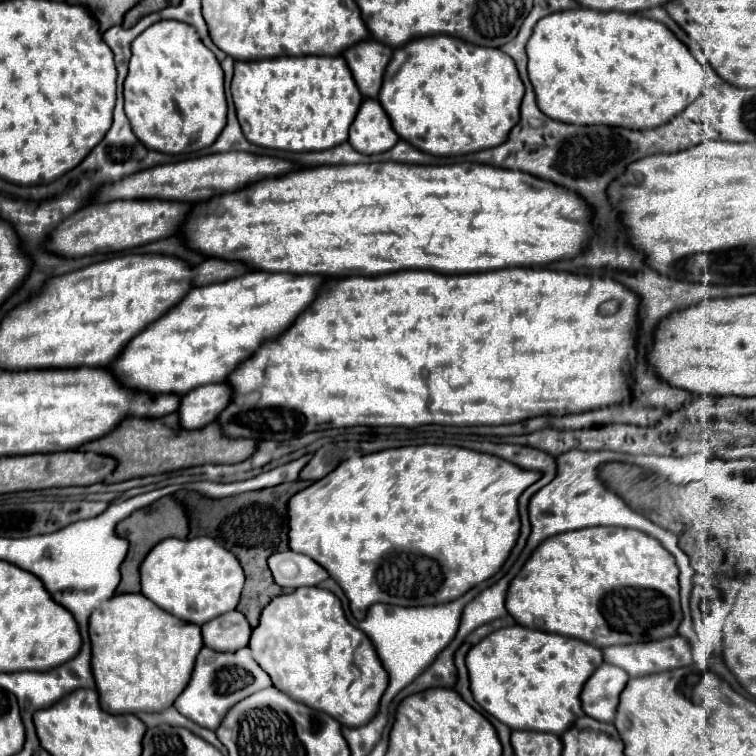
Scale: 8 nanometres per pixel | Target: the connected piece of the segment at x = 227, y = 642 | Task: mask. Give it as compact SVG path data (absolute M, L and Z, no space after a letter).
M228 611L202 625L204 645L216 651L236 651L250 641L250 625L240 611Z

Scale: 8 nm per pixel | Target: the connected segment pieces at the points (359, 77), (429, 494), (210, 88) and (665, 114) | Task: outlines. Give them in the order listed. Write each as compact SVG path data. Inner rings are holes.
M374 39L362 41L344 53L354 81L366 99L376 99L388 57L392 57L392 49L388 45L380 45Z
M426 444L416 446L404 446L400 449L384 449L378 453L362 455L362 457L350 457L342 461L332 473L322 477L320 481L312 483L310 487L298 491L288 499L288 547L296 553L304 553L318 561L328 575L342 587L344 595L350 601L352 615L362 621L364 613L374 603L390 603L390 605L404 605L404 607L416 607L416 605L438 605L454 601L456 597L470 591L480 581L490 579L508 559L518 533L520 533L520 517L516 501L524 487L532 485L540 479L540 473L520 469L496 455L478 453L472 449L452 445Z
M158 21L132 41L130 71L124 81L126 117L136 137L160 153L188 153L192 149L210 147L226 125L224 73L214 53L200 41L196 29L182 21Z
M574 9L536 23L526 45L536 103L550 119L572 125L652 129L674 119L702 91L704 71L672 31L636 13Z

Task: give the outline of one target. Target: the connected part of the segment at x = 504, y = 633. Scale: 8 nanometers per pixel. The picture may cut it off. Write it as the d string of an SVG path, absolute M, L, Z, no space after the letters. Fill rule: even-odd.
M520 625L504 627L466 655L470 689L476 703L510 729L532 729L562 735L576 717L582 717L580 689L584 681L602 665L602 651L580 639L542 633Z

